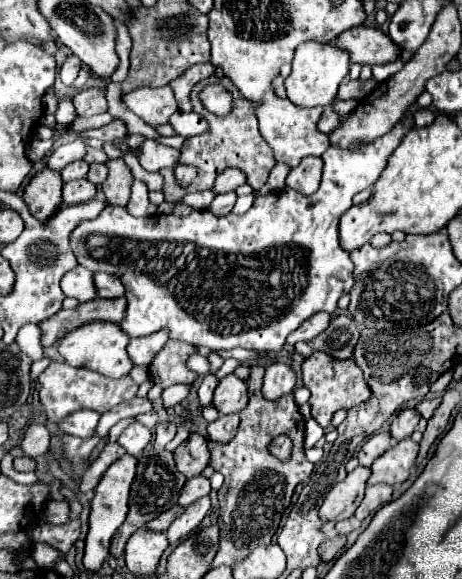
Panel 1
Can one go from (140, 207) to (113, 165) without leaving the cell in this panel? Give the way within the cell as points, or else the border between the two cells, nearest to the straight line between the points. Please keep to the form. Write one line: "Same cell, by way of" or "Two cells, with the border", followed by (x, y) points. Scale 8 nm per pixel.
Two cells, with the border (126, 207), (128, 205), (128, 202), (130, 201), (131, 187), (132, 184), (135, 182), (135, 179)

